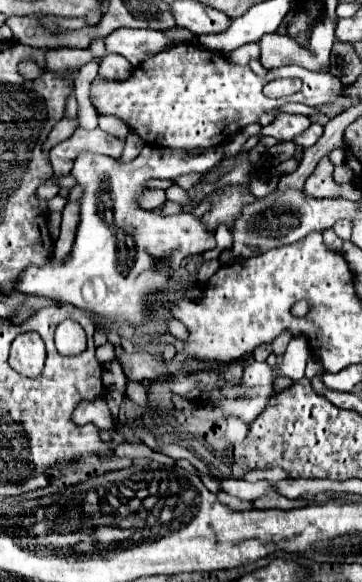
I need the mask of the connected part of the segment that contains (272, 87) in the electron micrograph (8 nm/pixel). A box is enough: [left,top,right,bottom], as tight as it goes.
[264,79,300,97]

